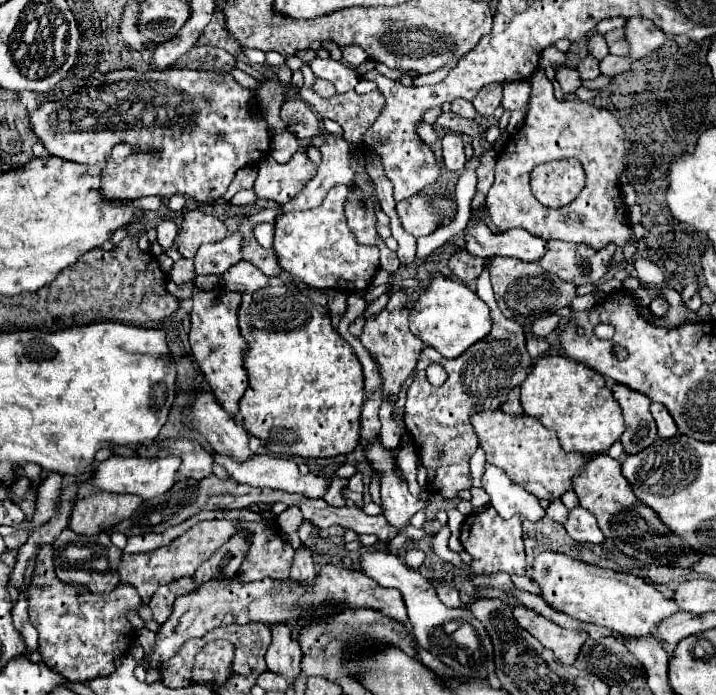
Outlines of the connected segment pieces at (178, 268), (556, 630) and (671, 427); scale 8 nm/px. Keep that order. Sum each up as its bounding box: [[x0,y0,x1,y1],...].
[[170,259,196,283],[522,611,588,665],[650,403,678,439]]

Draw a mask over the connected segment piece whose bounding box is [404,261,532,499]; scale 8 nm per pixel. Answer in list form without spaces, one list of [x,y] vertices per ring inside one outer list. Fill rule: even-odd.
[[[486,261],[486,269],[476,279],[476,293],[490,307],[490,335],[474,343],[474,347],[458,355],[458,359],[442,359],[438,351],[426,347],[418,359],[414,381],[408,387],[408,401],[404,407],[404,425],[414,445],[418,447],[420,463],[428,471],[428,489],[442,499],[456,499],[460,491],[472,489],[468,461],[478,449],[478,435],[470,423],[470,417],[478,411],[500,409],[502,403],[506,403],[508,391],[518,387],[526,379],[532,365],[532,359],[526,351],[522,325],[506,319],[496,305],[488,265],[490,261]],[[432,363],[440,363],[448,371],[448,379],[442,387],[434,387],[426,379],[426,367]]]

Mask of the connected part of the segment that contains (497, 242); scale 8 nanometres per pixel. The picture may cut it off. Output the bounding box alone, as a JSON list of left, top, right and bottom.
[466,221,548,263]

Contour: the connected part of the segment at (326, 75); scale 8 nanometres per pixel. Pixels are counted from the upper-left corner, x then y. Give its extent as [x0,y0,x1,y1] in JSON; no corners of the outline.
[308,59,360,93]

